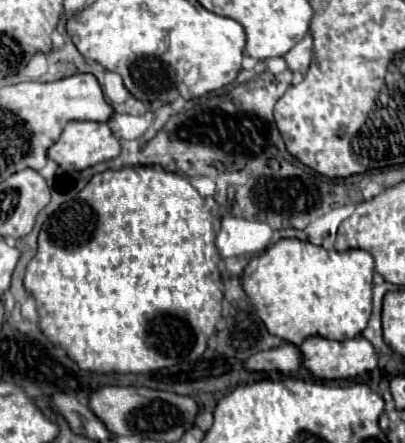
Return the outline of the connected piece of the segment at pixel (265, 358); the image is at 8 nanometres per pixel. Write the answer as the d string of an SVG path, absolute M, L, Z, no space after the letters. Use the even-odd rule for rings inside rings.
M284 345L270 351L260 351L244 361L244 367L250 371L280 371L290 373L300 369L300 351L296 345Z

